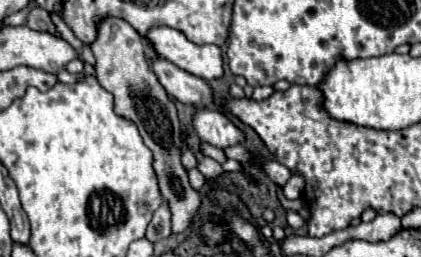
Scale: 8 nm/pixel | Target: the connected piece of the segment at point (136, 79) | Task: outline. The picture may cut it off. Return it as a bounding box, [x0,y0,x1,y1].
[90,16,200,234]

